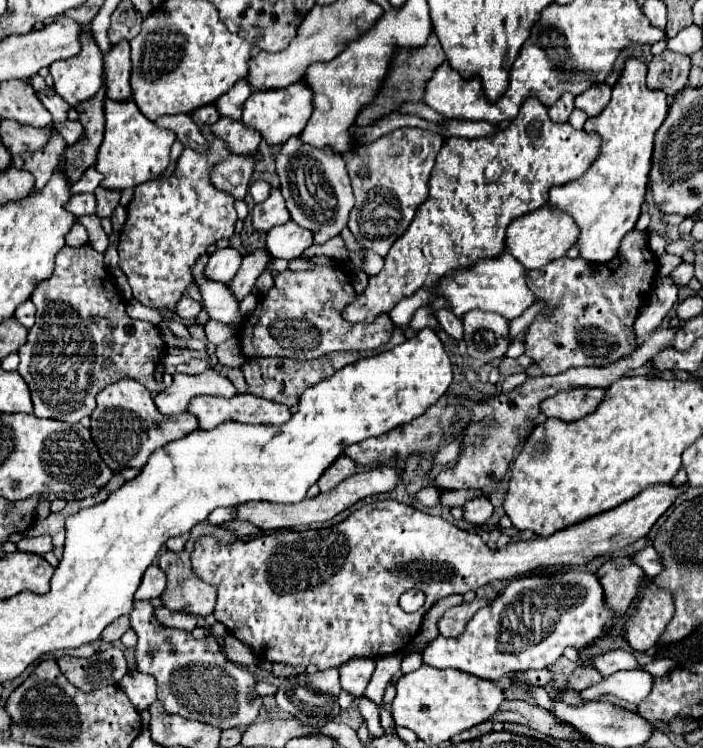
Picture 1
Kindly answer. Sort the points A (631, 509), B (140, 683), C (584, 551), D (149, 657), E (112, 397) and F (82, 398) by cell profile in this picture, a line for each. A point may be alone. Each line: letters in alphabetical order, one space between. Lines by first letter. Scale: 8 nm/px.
A C
B
D
E
F

